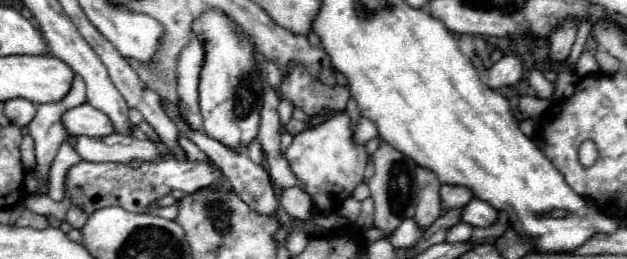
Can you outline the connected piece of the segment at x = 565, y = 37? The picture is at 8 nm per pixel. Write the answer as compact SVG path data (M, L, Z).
M570 19L570 23L562 23L562 27L558 27L554 35L550 35L550 53L546 57L546 63L564 63L570 55L574 39L576 39L576 27L574 21Z

